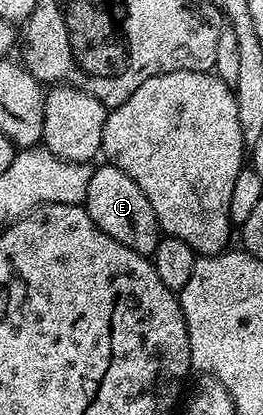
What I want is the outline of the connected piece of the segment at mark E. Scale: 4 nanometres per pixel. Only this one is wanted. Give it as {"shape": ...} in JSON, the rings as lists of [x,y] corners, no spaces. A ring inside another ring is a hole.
{"shape":[[[108,162],[102,165],[102,168],[97,166],[93,169],[83,207],[88,210],[95,226],[103,230],[103,234],[115,238],[115,242],[127,246],[127,250],[135,250],[135,254],[152,257],[163,238],[163,233],[155,218],[155,210],[151,210],[151,202],[147,202],[143,190],[139,190],[139,185],[132,178],[127,178],[123,170]]]}

